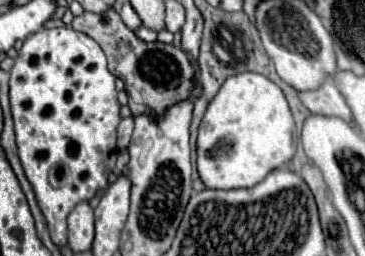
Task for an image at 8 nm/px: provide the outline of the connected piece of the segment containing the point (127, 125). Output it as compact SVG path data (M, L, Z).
M132 116L122 118L122 120L120 120L120 126L118 126L118 140L116 140L118 150L126 150L126 148L128 148L132 130L134 130L134 118L132 118Z

